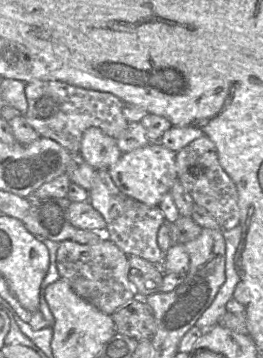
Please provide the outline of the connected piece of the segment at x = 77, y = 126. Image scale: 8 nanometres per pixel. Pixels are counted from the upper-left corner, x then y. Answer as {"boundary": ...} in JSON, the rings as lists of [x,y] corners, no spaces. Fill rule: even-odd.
{"boundary":[[[37,79],[26,83],[25,93],[28,123],[40,136],[57,141],[70,153],[80,153],[82,136],[87,128],[98,127],[118,139],[129,123],[123,114],[124,102],[110,92],[87,89],[60,80]]]}

